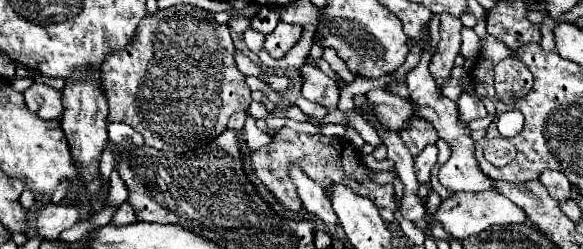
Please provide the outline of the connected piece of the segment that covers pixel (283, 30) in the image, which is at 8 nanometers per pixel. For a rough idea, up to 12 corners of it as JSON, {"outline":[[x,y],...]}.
{"outline":[[279,22],[265,36],[265,50],[283,58],[301,36],[301,26]]}

